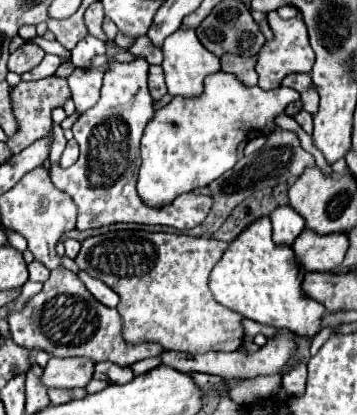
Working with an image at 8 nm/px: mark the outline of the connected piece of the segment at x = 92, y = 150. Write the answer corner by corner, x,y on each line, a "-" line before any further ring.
135,58
129,64
111,64
105,72
99,102
83,112
73,124
73,136
81,148
79,160
71,168
51,164
50,179
59,190
67,192
79,208
77,230
101,228
117,222
133,224
161,224
175,230
189,230
199,226
211,210
211,198
203,194
183,194
171,206
149,208
141,202
135,190
139,172
139,142
147,122
153,118
153,98
147,88
149,64

